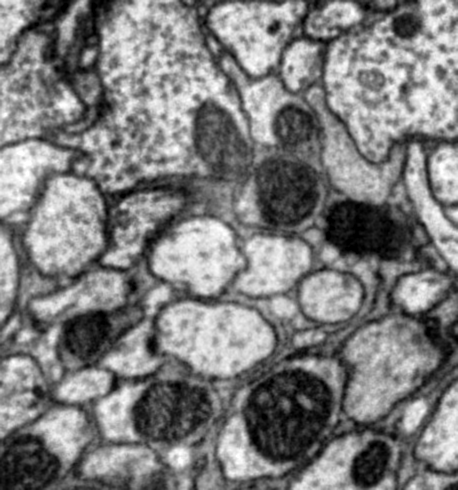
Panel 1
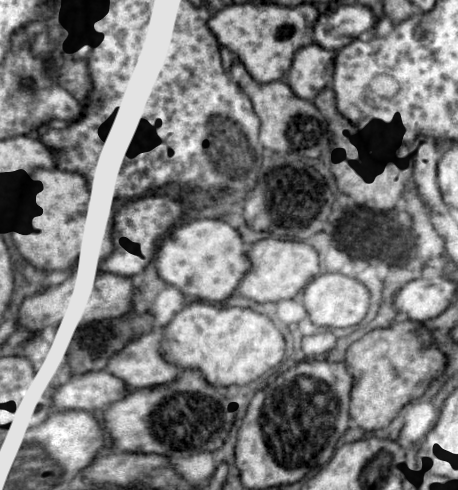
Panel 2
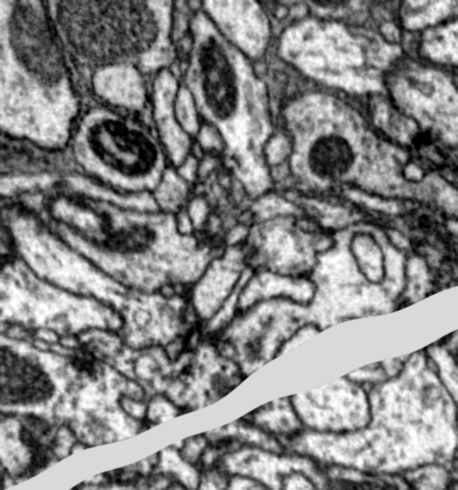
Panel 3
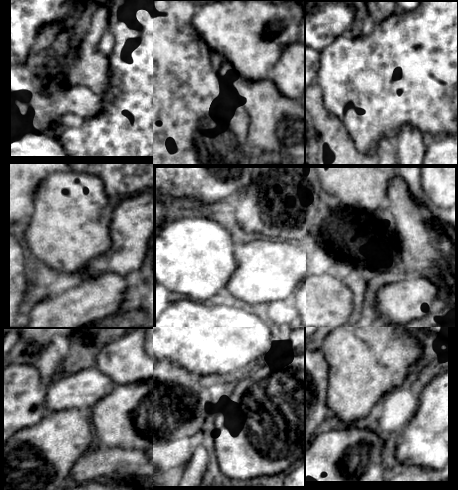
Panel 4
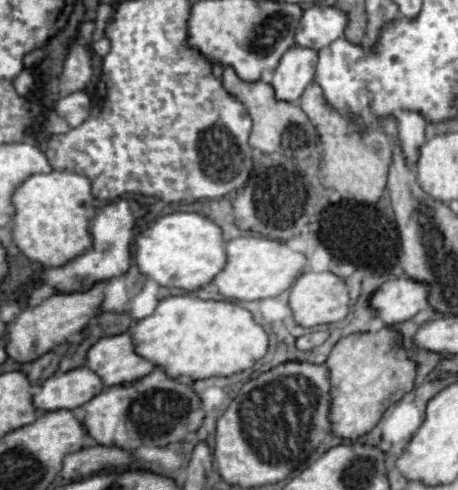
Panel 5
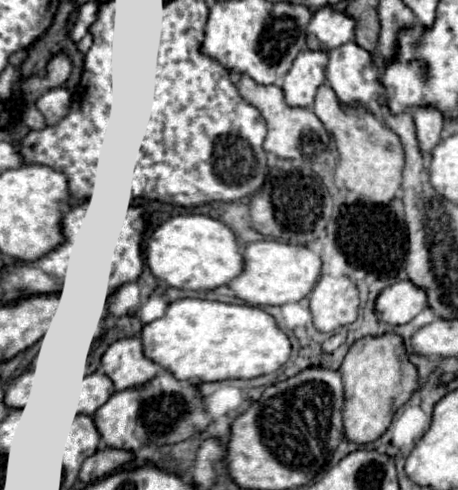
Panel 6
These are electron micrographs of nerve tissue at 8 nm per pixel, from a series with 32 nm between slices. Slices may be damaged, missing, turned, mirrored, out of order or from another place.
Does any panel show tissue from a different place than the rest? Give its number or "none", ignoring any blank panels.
3

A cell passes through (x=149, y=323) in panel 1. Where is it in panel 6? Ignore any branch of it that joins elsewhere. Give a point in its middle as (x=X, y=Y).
(x=125, y=362)

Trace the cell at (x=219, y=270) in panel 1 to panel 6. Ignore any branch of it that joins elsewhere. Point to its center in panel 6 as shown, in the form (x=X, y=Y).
(x=191, y=252)

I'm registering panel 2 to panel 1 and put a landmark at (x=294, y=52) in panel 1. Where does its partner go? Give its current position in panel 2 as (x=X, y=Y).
(x=305, y=57)

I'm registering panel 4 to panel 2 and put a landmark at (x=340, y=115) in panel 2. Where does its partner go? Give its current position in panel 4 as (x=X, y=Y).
(x=327, y=112)

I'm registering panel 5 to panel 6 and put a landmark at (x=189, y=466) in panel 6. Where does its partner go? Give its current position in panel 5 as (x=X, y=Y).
(x=184, y=465)

